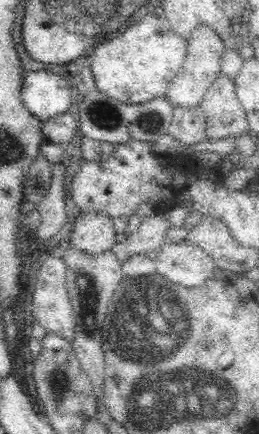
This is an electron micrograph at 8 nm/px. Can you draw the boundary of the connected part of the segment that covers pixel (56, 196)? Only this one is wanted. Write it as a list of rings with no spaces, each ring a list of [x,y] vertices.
[[[62,161],[51,164],[50,183],[36,208],[41,215],[38,235],[44,241],[56,235],[66,222],[66,165]]]

